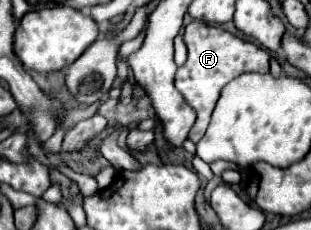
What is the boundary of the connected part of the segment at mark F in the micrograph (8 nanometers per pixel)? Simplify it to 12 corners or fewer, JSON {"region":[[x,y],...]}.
{"region":[[218,26],[184,28],[188,60],[176,88],[196,110],[190,140],[208,128],[220,90],[270,54]]}

